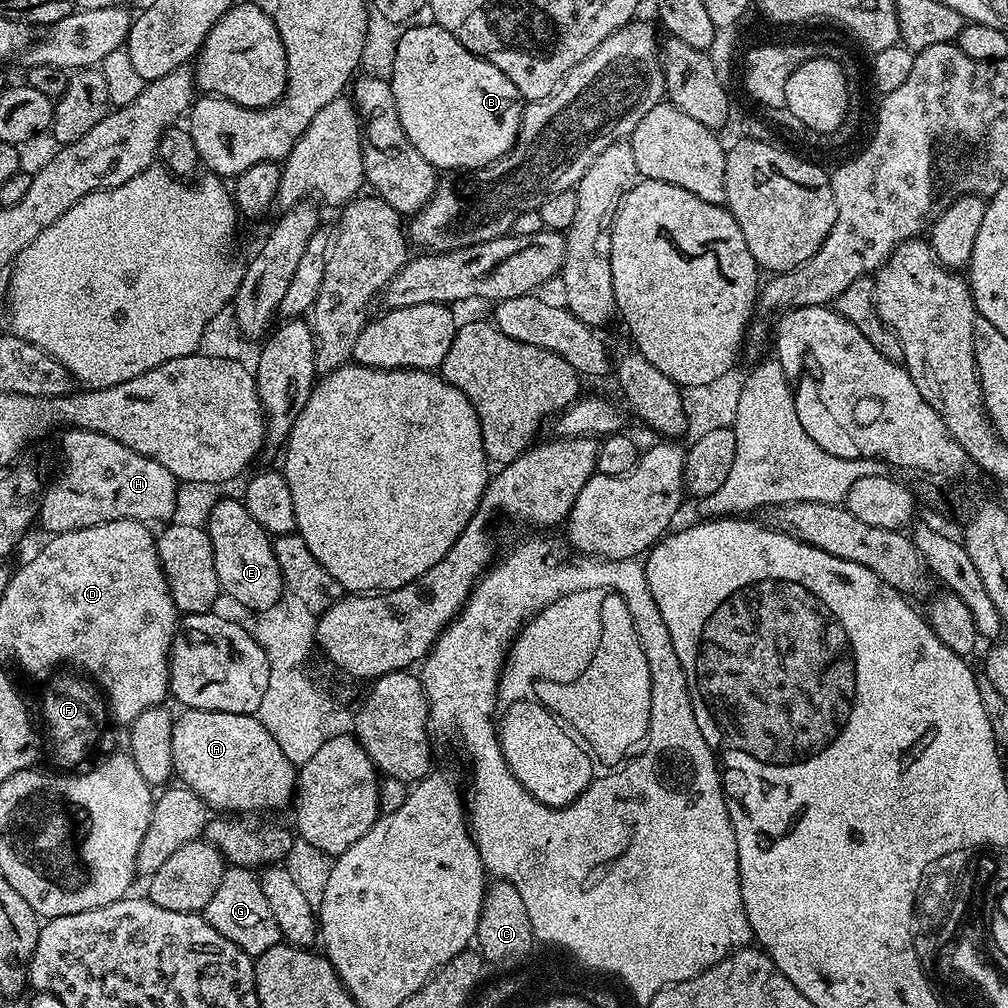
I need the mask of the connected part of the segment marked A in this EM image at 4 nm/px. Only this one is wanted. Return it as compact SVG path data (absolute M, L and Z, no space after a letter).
M194 709L180 712L172 725L172 771L183 787L202 798L209 809L220 814L272 814L275 808L293 803L297 765L279 749L278 742L255 715L207 712Z

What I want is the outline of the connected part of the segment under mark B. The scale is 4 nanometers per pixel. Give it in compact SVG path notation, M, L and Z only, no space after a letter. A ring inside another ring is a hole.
M413 23L408 26L413 28L405 27L405 32L396 44L396 53L392 56L390 83L394 90L394 102L398 102L398 118L402 118L402 130L406 130L406 138L414 142L418 154L422 154L422 158L426 158L426 162L430 162L437 170L484 168L502 158L502 154L506 154L514 146L525 101L514 82L510 82L510 78L506 78L502 70L466 50L466 46L462 46L462 42L454 38L454 34L441 28L439 24L427 23Z

